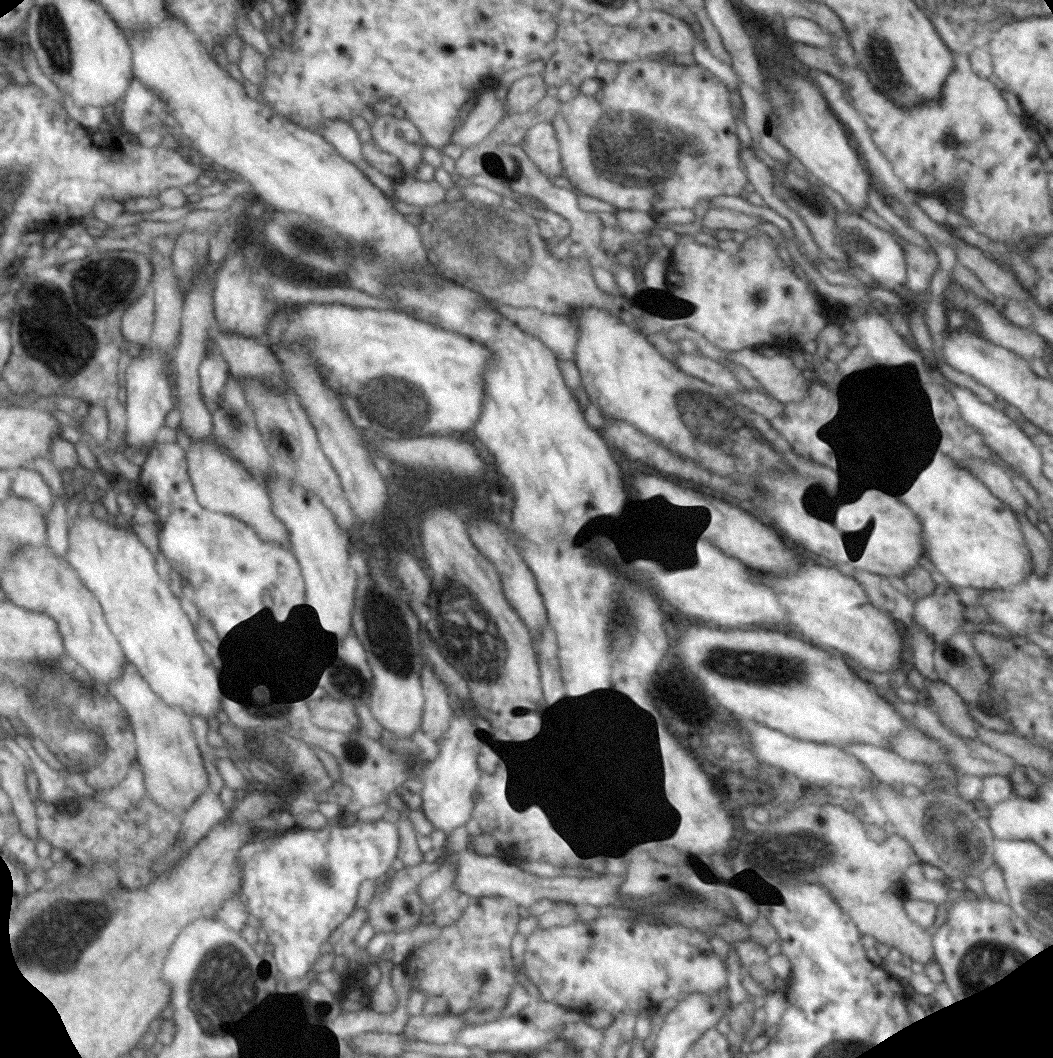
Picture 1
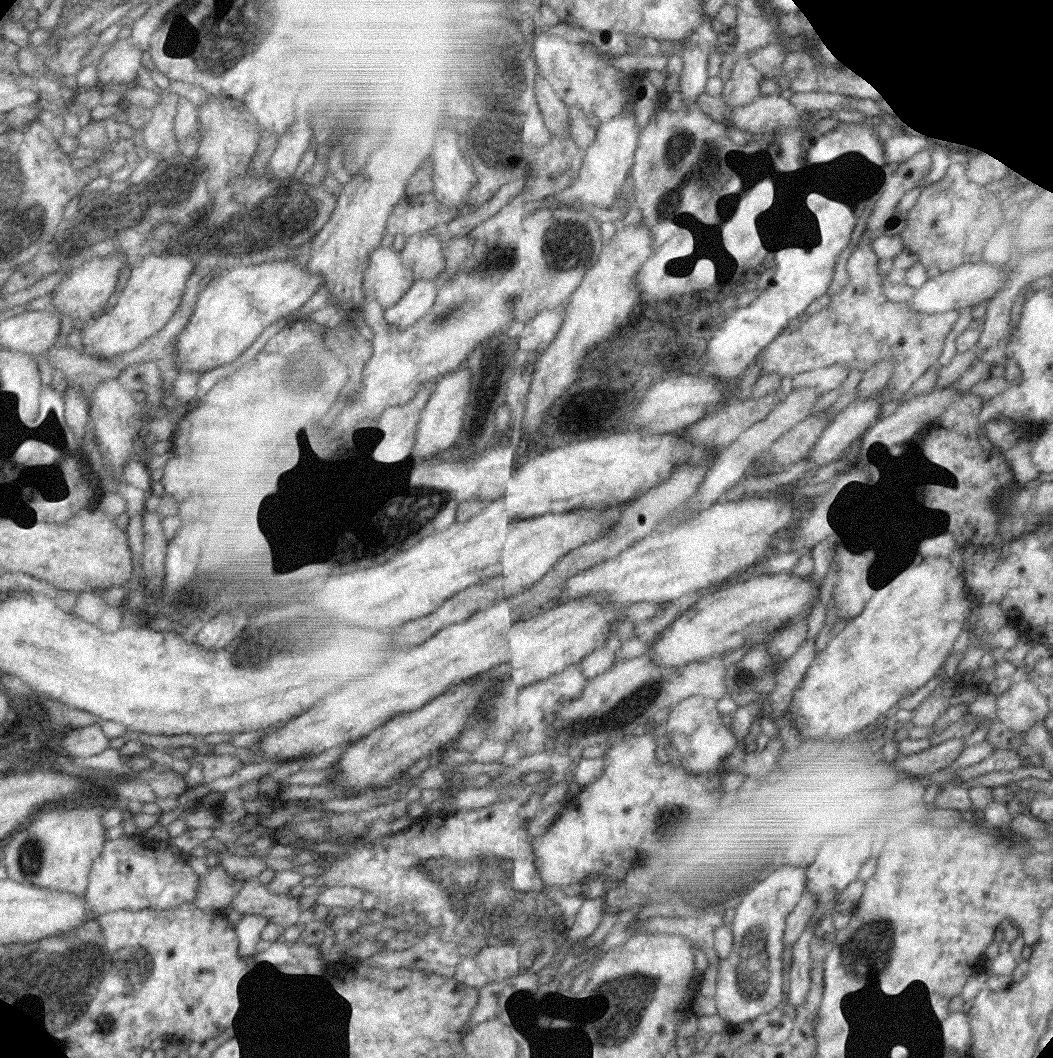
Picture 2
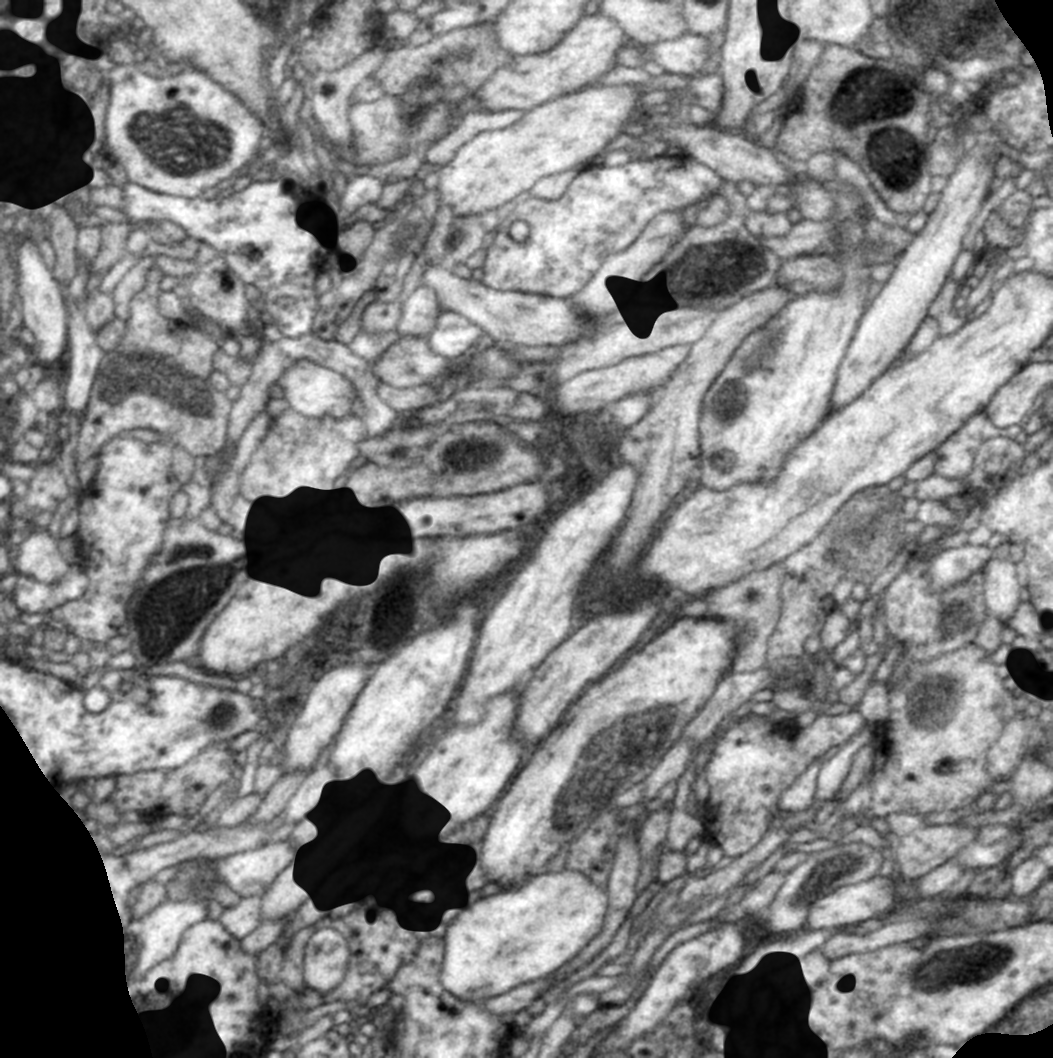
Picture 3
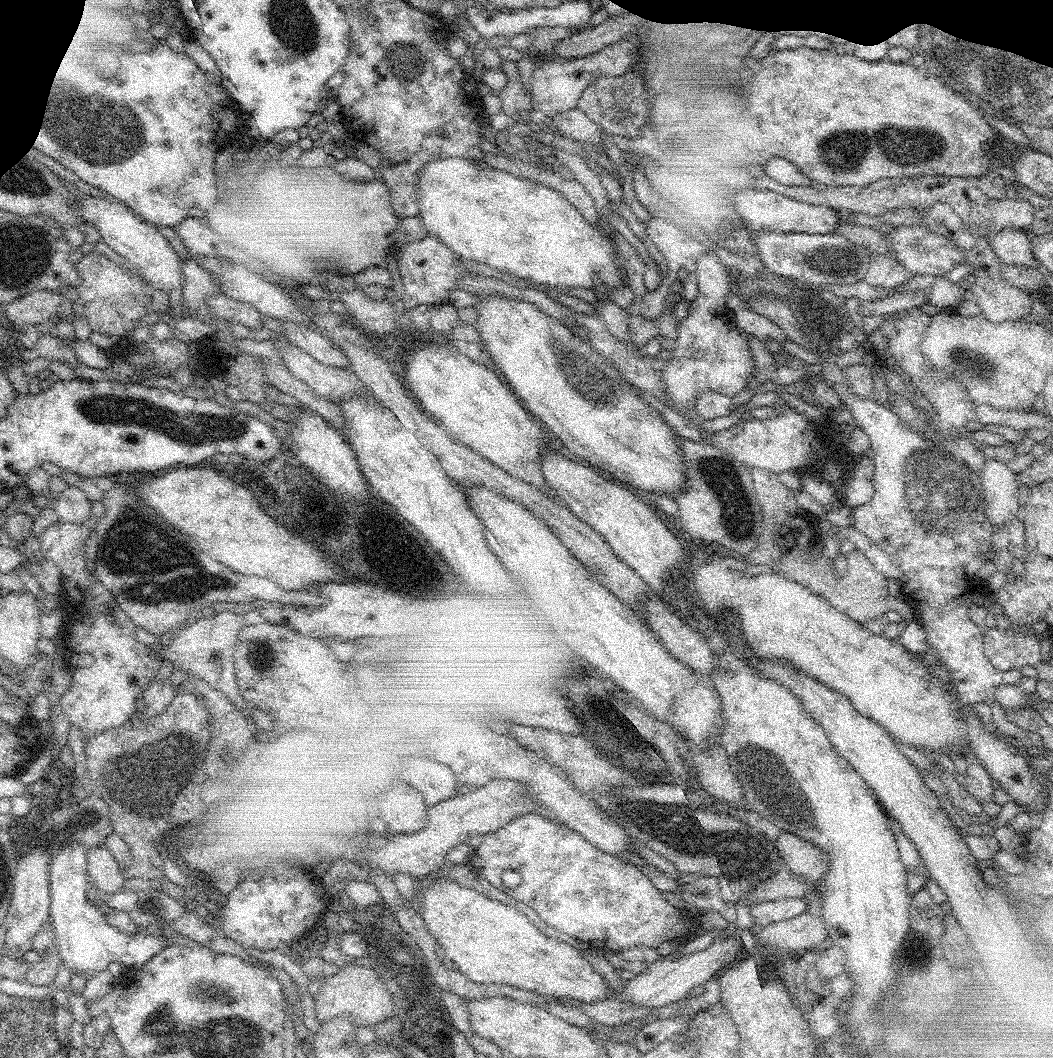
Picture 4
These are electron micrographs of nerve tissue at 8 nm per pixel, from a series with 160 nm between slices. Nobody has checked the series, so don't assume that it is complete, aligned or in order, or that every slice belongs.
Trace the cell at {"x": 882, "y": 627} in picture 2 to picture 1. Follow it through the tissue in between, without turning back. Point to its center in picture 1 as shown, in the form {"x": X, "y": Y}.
{"x": 974, "y": 541}

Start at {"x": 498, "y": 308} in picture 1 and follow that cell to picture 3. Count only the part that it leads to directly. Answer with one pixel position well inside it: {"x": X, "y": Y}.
{"x": 752, "y": 602}

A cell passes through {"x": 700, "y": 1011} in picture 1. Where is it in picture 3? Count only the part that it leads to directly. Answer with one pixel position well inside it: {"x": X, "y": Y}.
{"x": 40, "y": 558}

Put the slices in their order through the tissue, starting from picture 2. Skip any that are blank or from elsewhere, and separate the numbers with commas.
2, 4, 3, 1

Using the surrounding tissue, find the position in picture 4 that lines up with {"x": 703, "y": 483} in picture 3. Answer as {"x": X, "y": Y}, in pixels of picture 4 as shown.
{"x": 703, "y": 648}

